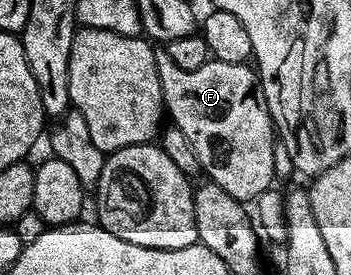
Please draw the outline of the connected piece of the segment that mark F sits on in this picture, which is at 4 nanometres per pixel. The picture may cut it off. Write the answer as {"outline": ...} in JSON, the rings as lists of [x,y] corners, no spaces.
{"outline":[[[155,50],[155,65],[161,82],[161,92],[165,102],[164,110],[171,118],[172,126],[177,127],[191,141],[191,149],[197,158],[198,168],[206,171],[208,182],[219,185],[231,197],[242,201],[256,201],[264,191],[275,183],[275,162],[272,145],[275,140],[275,119],[270,104],[265,101],[258,72],[243,63],[228,63],[210,58],[199,69],[184,71],[171,61],[168,50]]]}

